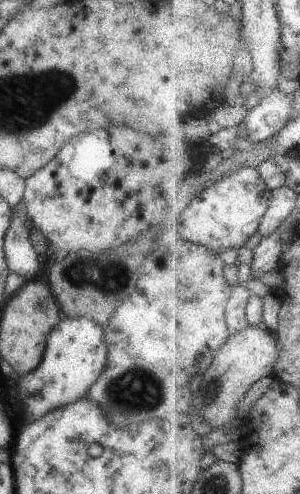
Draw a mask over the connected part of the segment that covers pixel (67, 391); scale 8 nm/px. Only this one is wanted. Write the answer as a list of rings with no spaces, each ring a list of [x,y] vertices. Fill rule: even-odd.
[[[62,316],[47,333],[42,359],[36,369],[27,373],[20,382],[19,401],[25,404],[25,414],[39,419],[51,409],[64,407],[84,397],[106,365],[106,346],[101,326],[90,317]]]

